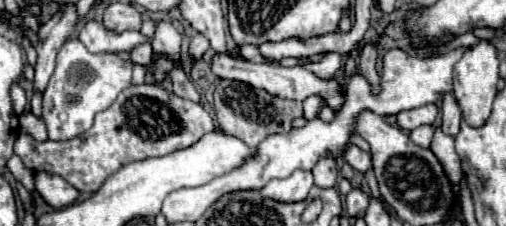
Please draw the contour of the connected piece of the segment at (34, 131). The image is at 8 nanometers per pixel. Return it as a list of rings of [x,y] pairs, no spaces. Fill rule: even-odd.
[[[30,112],[30,114],[22,114],[22,116],[20,116],[20,124],[22,124],[22,132],[30,134],[34,140],[38,140],[38,142],[48,140],[44,122],[42,122],[40,118],[36,118],[32,112]]]

